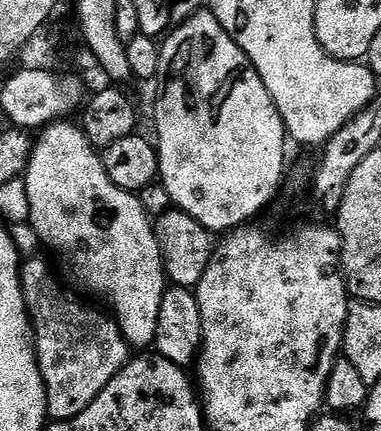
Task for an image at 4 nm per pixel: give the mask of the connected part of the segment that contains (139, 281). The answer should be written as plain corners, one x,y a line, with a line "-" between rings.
61,121
58,123
51,124
43,130
39,132
40,140
37,138
35,142
32,144
32,153
28,157
28,170
24,172
22,178
24,180
24,184
26,185
26,197
28,198
28,222
31,223
32,228
36,230
36,236
42,240
43,246
46,248
49,247
50,250
53,251
54,254
57,255
58,258
60,258
60,263
62,266
64,266
64,275
63,278
67,280
69,279
70,282
73,283
74,286
77,287
80,291
85,291
88,295
93,295
96,299
101,299
102,302
105,303
103,306
107,308
109,312
114,316
117,323
120,324
120,331
122,334
124,334
124,340
128,342
129,348
136,349
136,347
144,347
140,349
148,349
153,346
156,342
156,330
158,329
158,313
162,309
162,297
164,296
164,292
166,290
166,276
164,274
164,264
160,258
160,252
156,246
156,236
154,234
154,227
153,224
150,222
150,216
143,211
142,208
140,208
140,201
139,198
133,192
130,191
123,191
122,189
118,189
114,184
110,181
110,177
106,177
106,173
104,172
104,161
103,158
98,154
97,148
93,147
91,143
88,142
88,139
85,137
83,130
79,126
76,127
74,124
72,124
72,121

